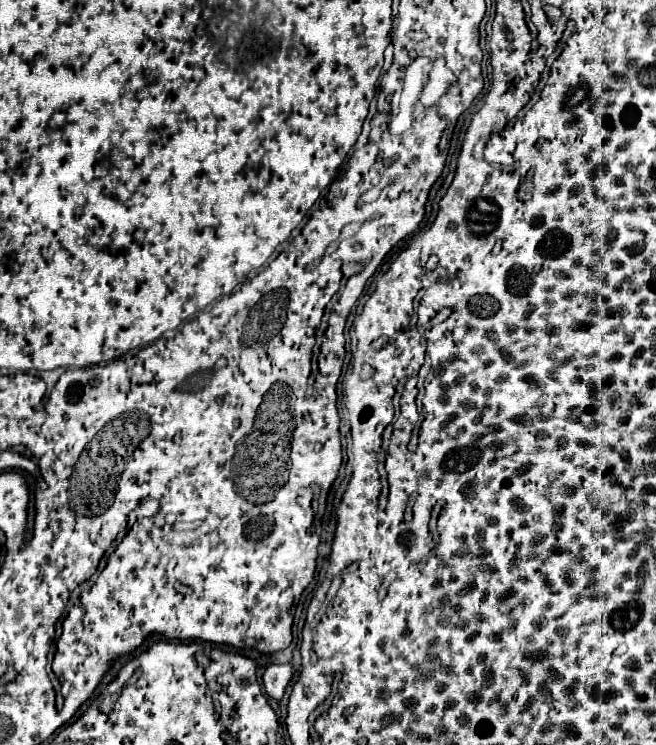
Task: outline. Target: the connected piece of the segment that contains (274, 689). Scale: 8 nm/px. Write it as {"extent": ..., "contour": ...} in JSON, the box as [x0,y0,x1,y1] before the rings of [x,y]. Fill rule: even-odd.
{"extent":[263,663,293,699],"contour":[[[285,663],[285,665],[269,665],[263,673],[263,685],[269,697],[273,699],[281,699],[289,681],[293,677],[293,665]]]}

